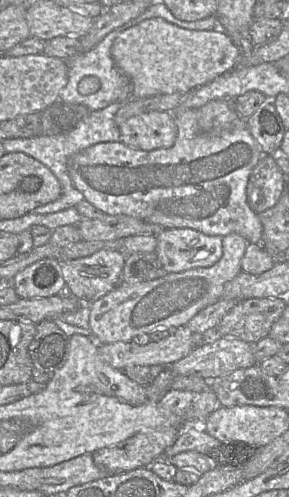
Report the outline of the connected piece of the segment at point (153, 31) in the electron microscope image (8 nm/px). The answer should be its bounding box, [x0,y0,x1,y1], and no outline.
[111,17,239,98]

